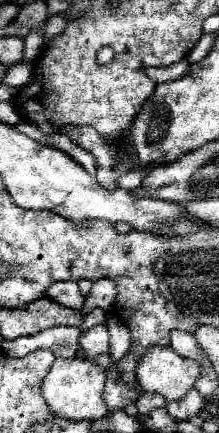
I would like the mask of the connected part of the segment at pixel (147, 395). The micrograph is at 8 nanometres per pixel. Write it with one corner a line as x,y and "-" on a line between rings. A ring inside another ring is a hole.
144,392
138,400
136,400
136,408
140,410
140,414
150,414
152,410
164,406
166,400
160,396
160,394
154,394
154,392

